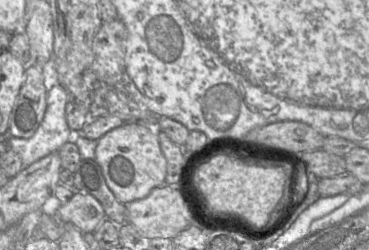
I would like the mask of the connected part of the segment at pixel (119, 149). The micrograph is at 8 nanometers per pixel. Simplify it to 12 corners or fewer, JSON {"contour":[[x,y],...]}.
{"contour":[[126,122],[94,160],[123,204],[165,184],[157,129]]}

